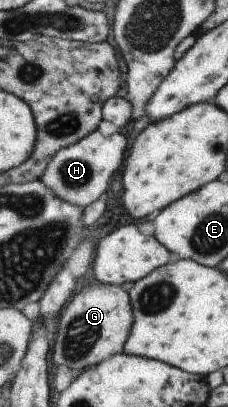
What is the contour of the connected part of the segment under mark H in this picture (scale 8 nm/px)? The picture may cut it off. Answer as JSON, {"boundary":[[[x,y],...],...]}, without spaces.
{"boundary":[[[97,130],[86,135],[80,142],[64,148],[52,158],[52,162],[48,164],[44,176],[41,180],[48,186],[52,188],[52,192],[74,204],[74,206],[90,206],[94,204],[98,198],[102,198],[104,193],[110,191],[110,186],[112,186],[112,178],[118,180],[114,174],[116,172],[122,173],[125,166],[124,154],[126,154],[126,136],[116,132],[112,136],[102,136]]]}

